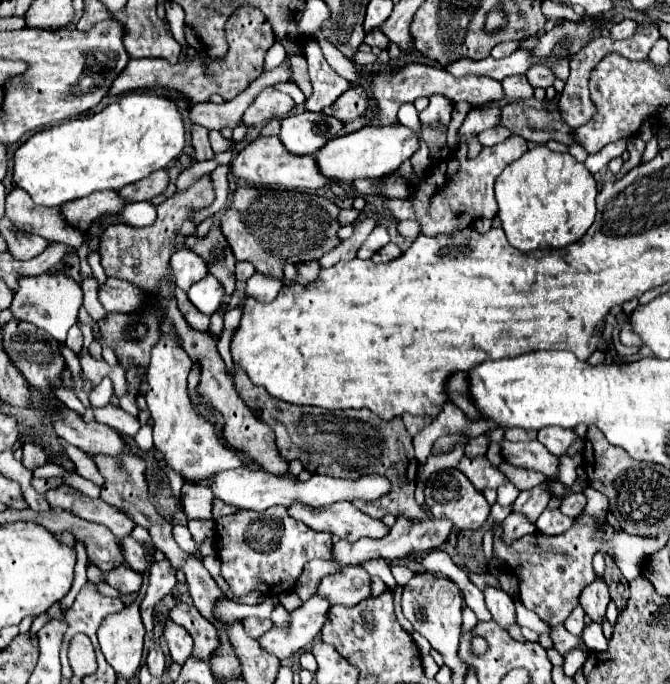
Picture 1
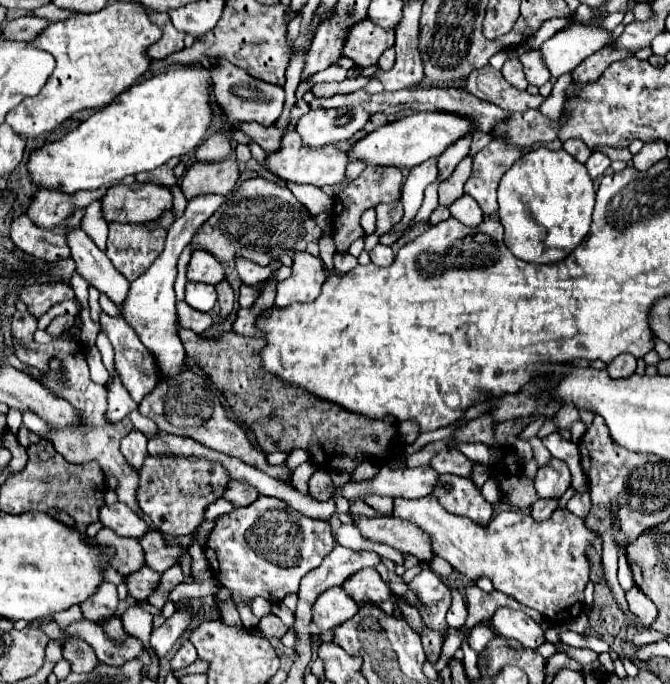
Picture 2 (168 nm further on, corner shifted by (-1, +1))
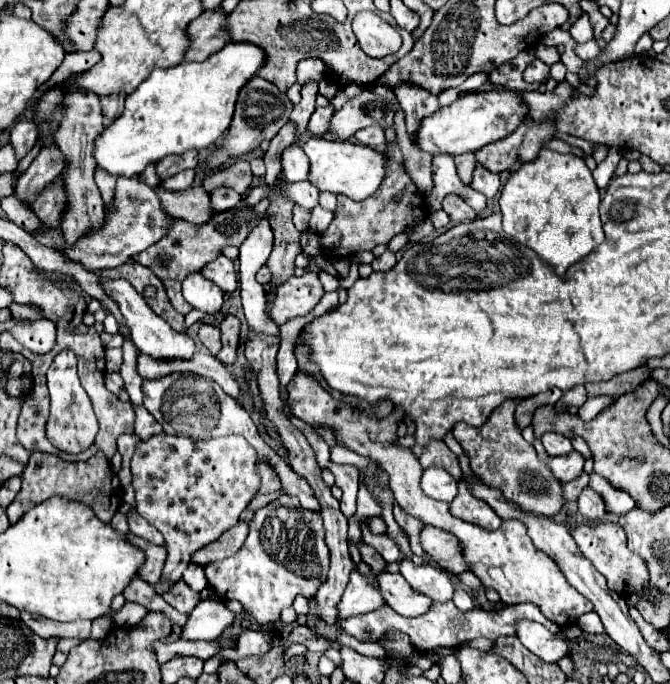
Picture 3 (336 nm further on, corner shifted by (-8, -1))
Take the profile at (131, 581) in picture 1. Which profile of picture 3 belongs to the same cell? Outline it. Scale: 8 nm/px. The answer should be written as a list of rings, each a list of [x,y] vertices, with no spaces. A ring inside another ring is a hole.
[[[180,580],[180,582],[176,582],[176,584],[172,586],[172,590],[166,594],[166,602],[168,602],[172,608],[190,614],[190,612],[194,610],[194,606],[200,602],[200,592],[194,592],[186,582]]]

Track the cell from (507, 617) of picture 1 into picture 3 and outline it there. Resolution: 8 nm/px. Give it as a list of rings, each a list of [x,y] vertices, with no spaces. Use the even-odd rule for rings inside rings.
[[[530,620],[518,622],[518,638],[532,654],[536,654],[544,662],[558,662],[574,654],[574,650],[566,644],[560,634],[552,634],[544,630],[542,624]]]

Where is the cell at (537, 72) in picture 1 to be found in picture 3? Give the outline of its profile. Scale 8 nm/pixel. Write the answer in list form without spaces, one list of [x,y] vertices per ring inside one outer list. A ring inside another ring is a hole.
[[[536,58],[532,64],[526,66],[526,70],[524,70],[524,82],[542,82],[548,76],[548,72],[550,72],[550,66],[540,62]]]

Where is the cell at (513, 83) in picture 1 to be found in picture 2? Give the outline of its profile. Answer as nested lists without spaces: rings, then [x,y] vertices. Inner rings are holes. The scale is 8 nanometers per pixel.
[[[517,58],[507,60],[505,66],[501,68],[501,74],[503,74],[503,78],[505,78],[509,84],[513,84],[515,88],[519,88],[519,90],[527,90],[529,84],[527,84],[527,80],[525,80],[525,72],[523,72],[521,62],[519,62]]]

